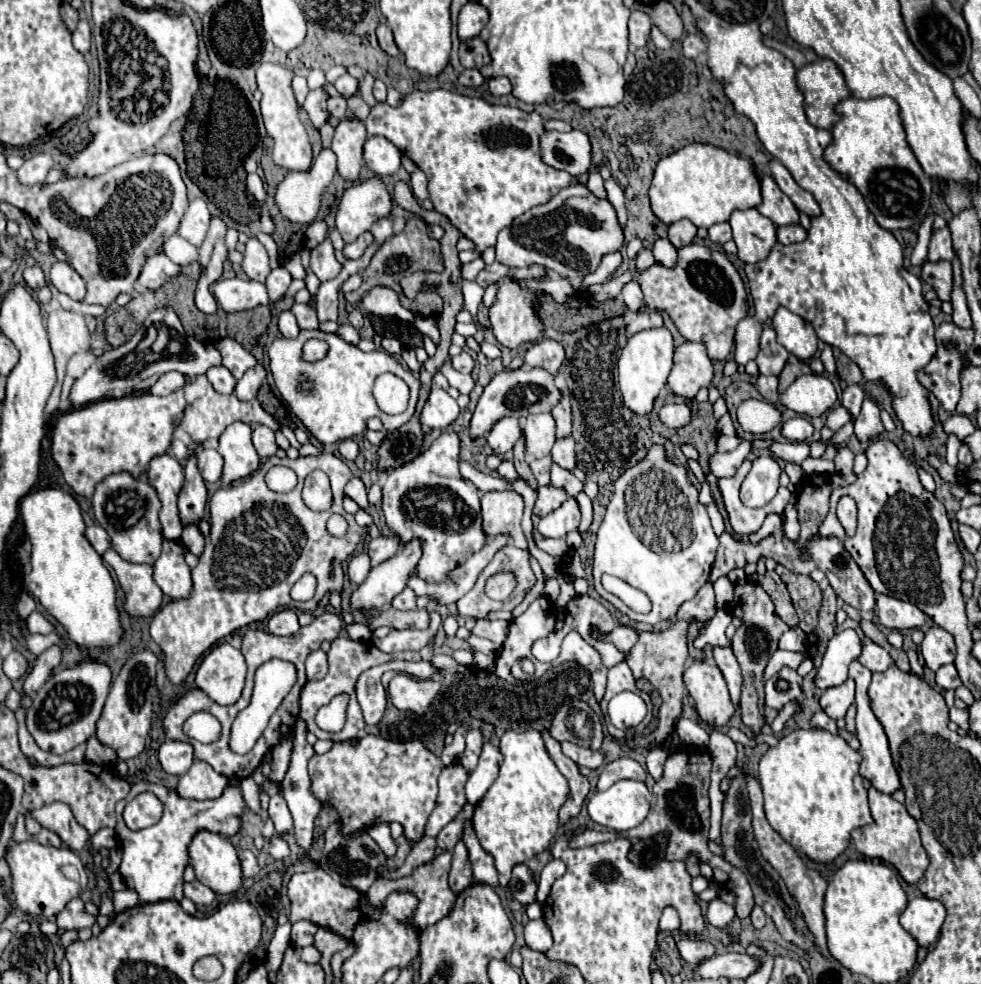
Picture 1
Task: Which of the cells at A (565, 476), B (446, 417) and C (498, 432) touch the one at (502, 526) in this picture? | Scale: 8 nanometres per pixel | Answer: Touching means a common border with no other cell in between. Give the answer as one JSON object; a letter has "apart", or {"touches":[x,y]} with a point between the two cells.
{"A":"apart","B":"apart","C":"apart"}

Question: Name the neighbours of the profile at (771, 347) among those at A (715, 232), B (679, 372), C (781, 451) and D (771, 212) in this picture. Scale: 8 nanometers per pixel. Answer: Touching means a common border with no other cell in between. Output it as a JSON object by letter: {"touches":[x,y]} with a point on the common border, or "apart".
{"A":"apart","B":"apart","C":"apart","D":"apart"}

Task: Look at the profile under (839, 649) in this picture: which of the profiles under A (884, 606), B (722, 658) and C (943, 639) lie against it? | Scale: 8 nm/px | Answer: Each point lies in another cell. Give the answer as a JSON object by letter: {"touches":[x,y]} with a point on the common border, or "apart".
{"A":"apart","B":"apart","C":"apart"}

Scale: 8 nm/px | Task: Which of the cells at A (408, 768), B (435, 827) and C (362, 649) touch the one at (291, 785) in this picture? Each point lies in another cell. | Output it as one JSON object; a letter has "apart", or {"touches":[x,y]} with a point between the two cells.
{"A":{"touches":[310,782]},"B":"apart","C":{"touches":[305,723]}}

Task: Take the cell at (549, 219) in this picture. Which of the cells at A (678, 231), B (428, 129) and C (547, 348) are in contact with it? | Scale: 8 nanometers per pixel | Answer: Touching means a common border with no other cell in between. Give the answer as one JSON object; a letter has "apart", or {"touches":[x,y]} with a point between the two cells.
{"A":"apart","B":{"touches":[530,210]},"C":"apart"}

